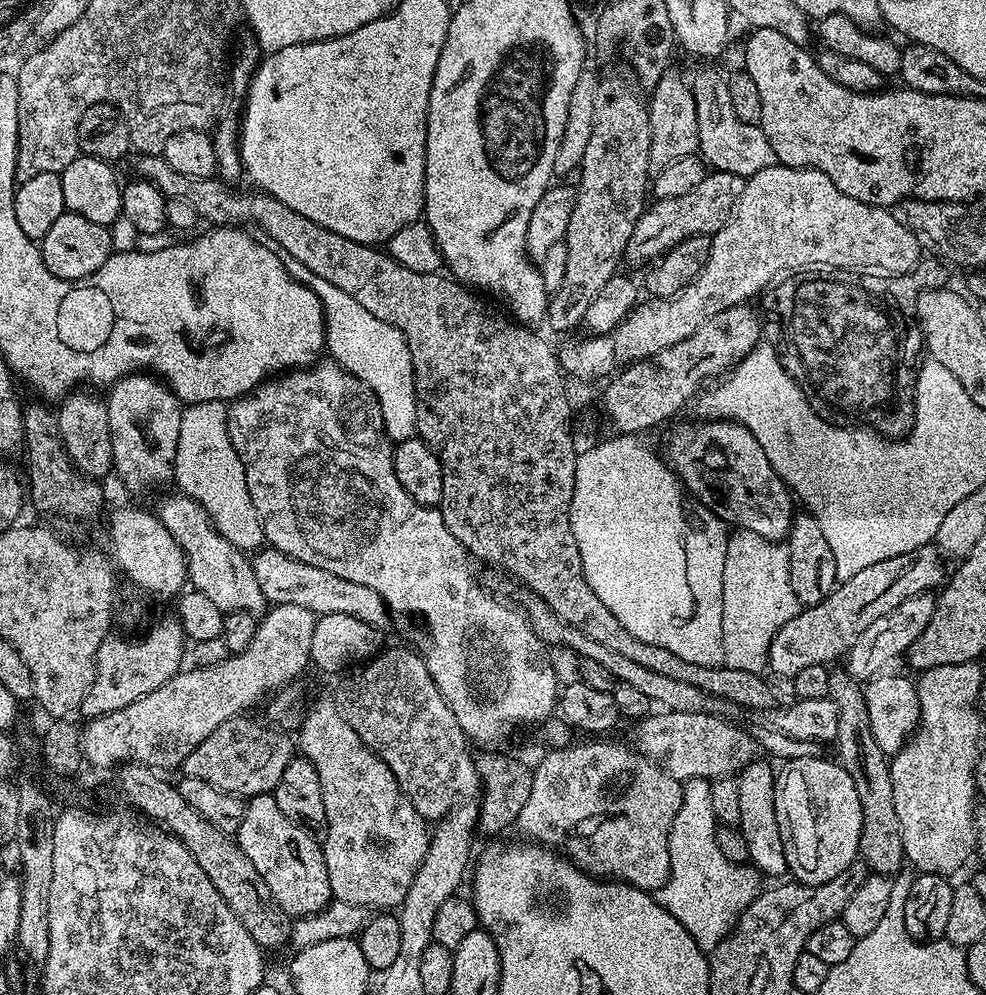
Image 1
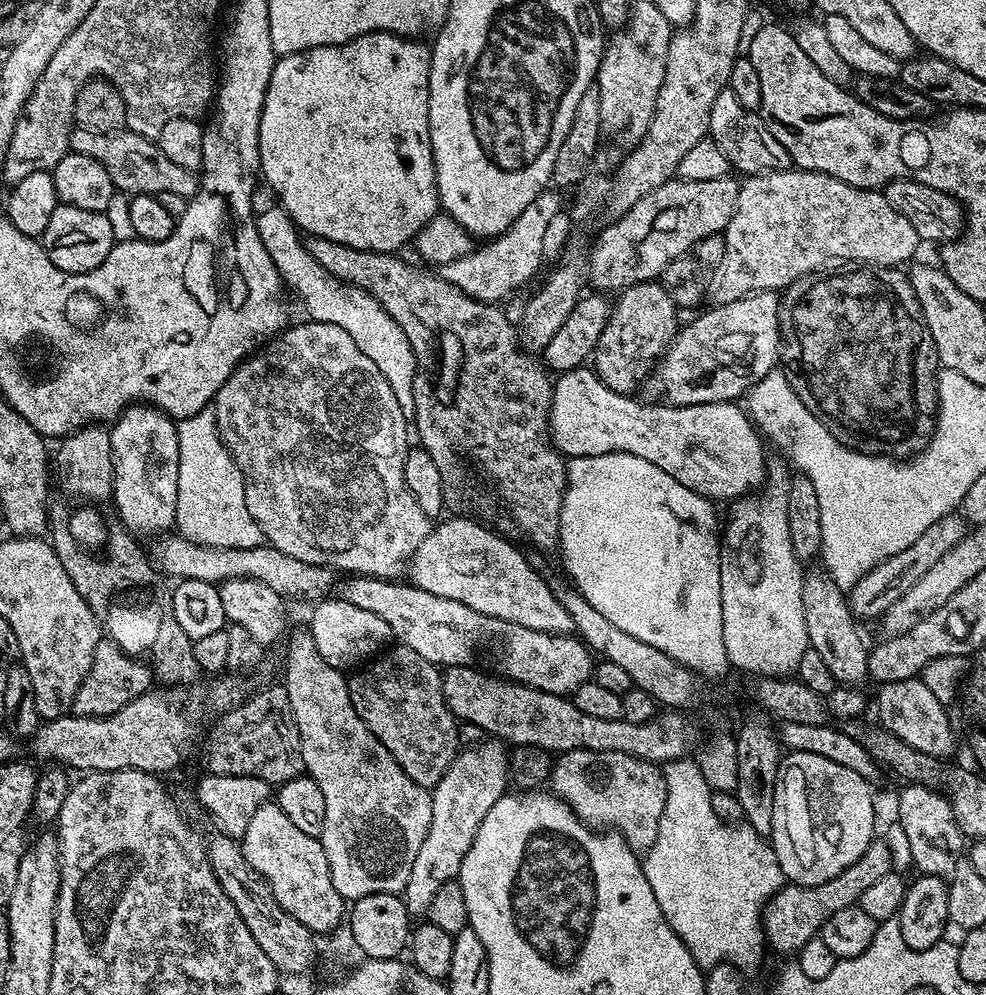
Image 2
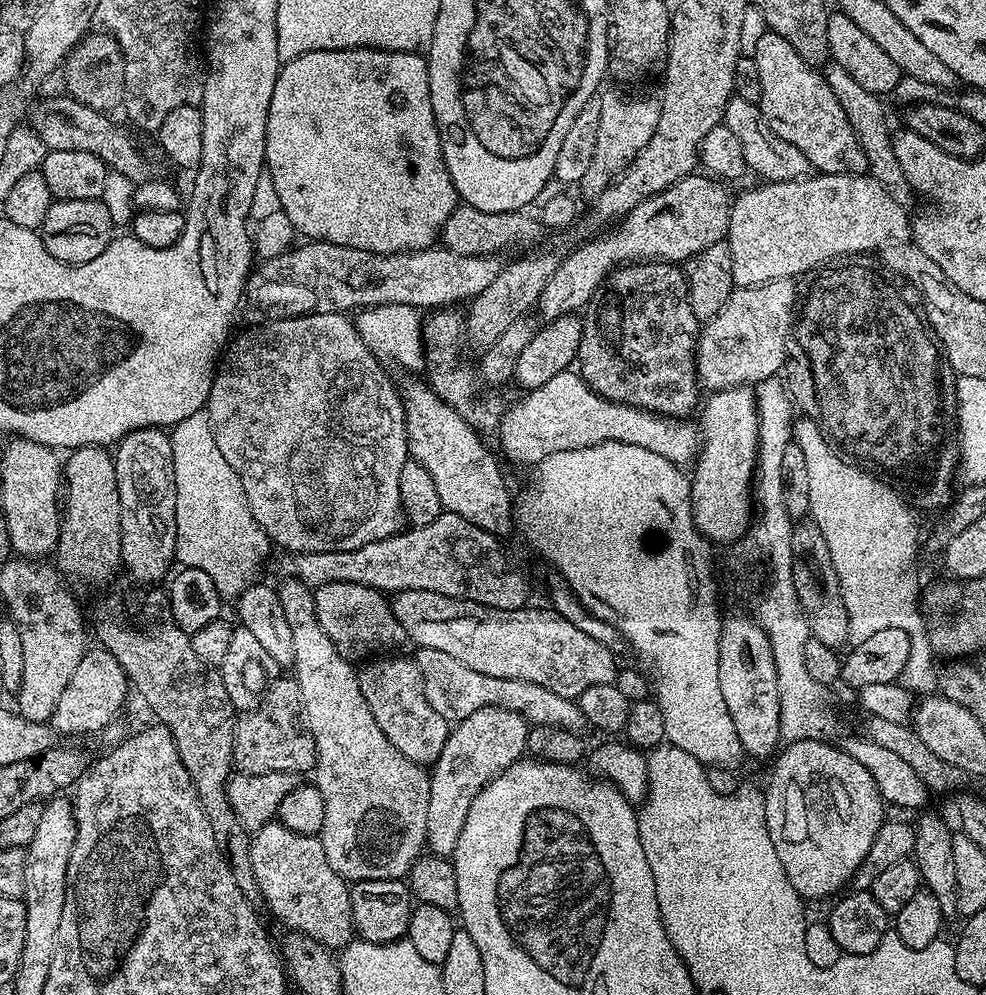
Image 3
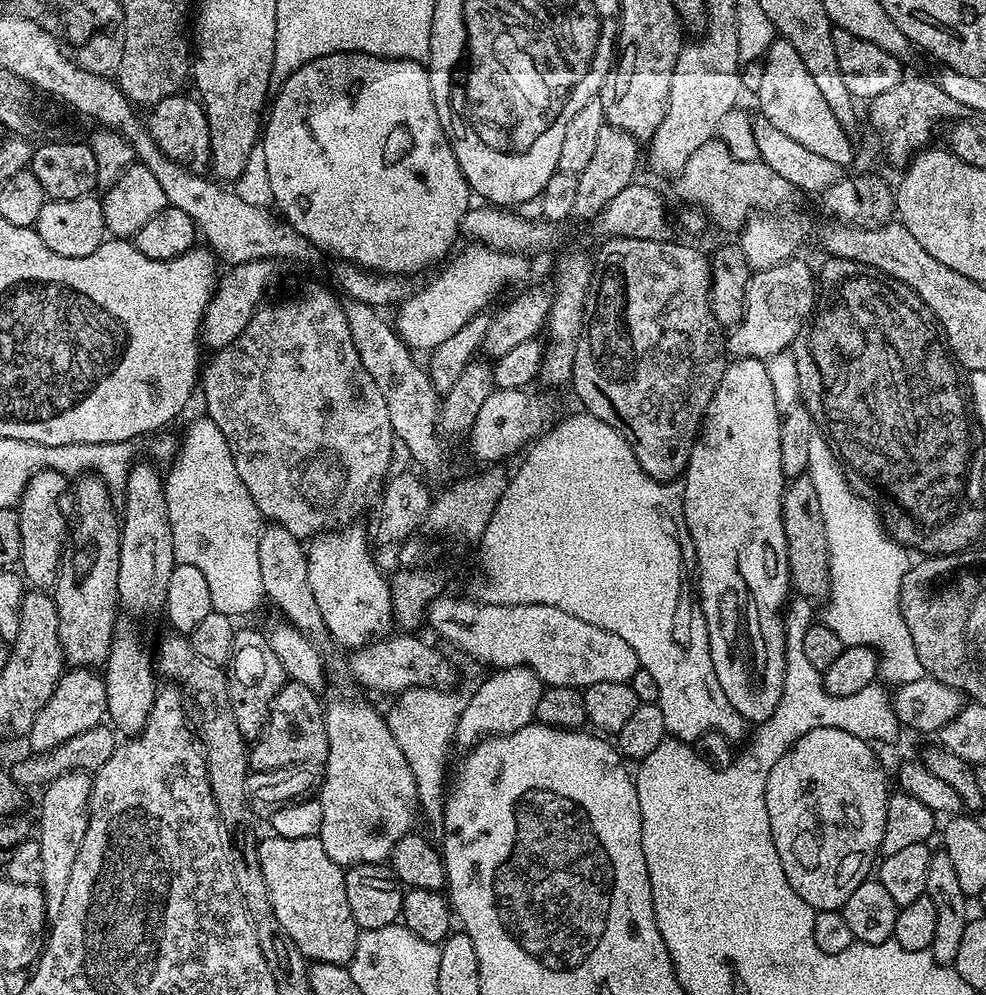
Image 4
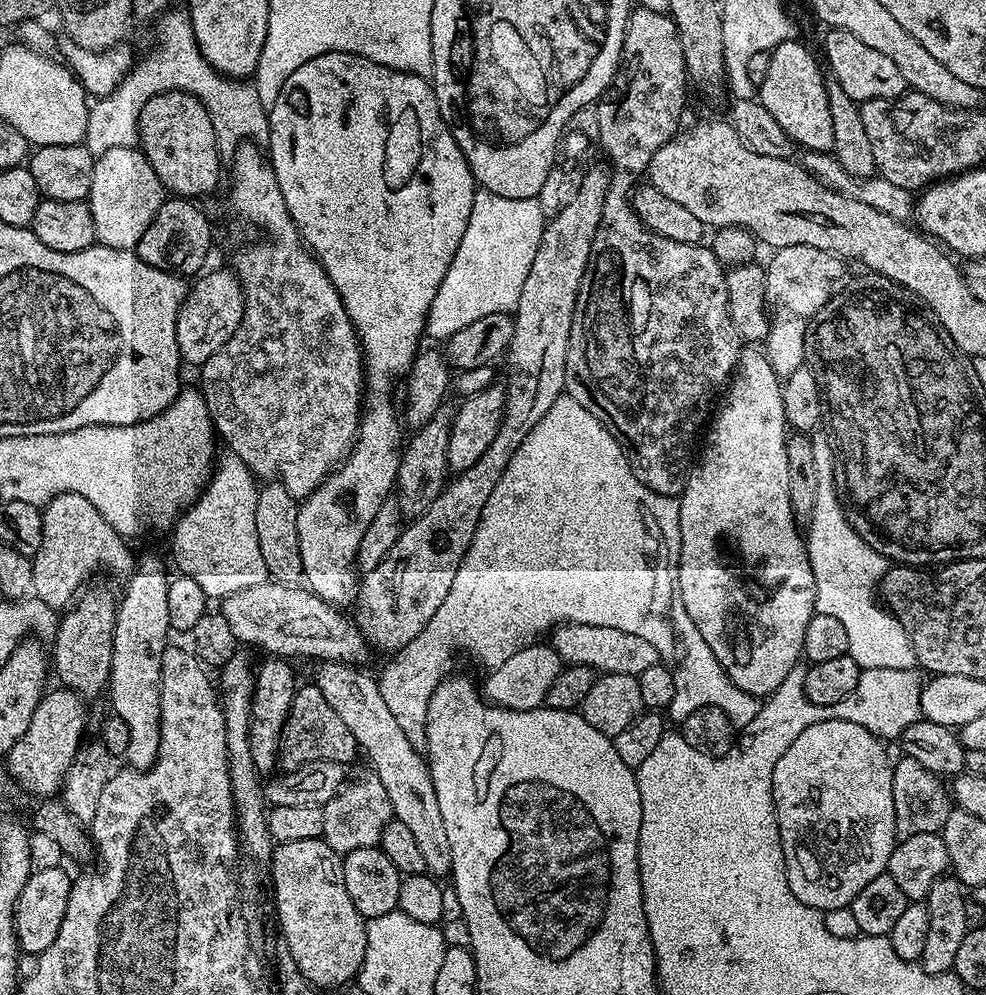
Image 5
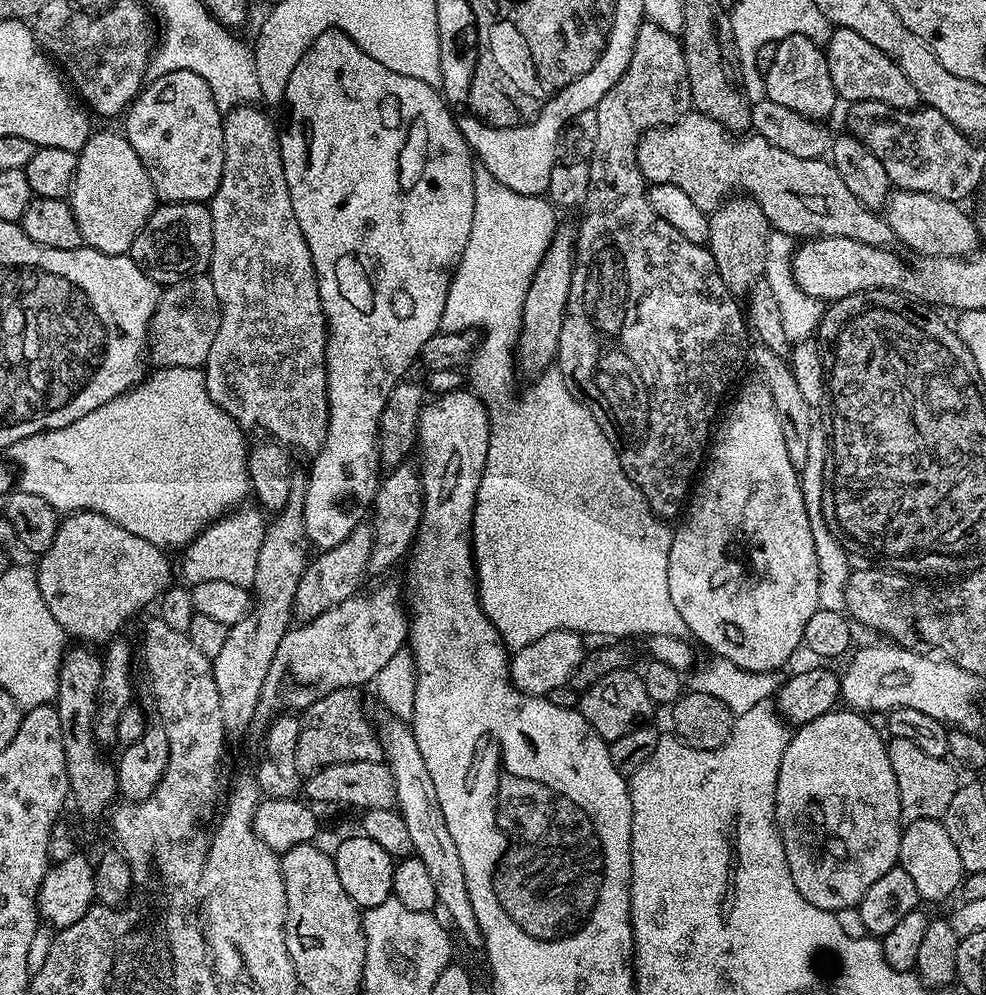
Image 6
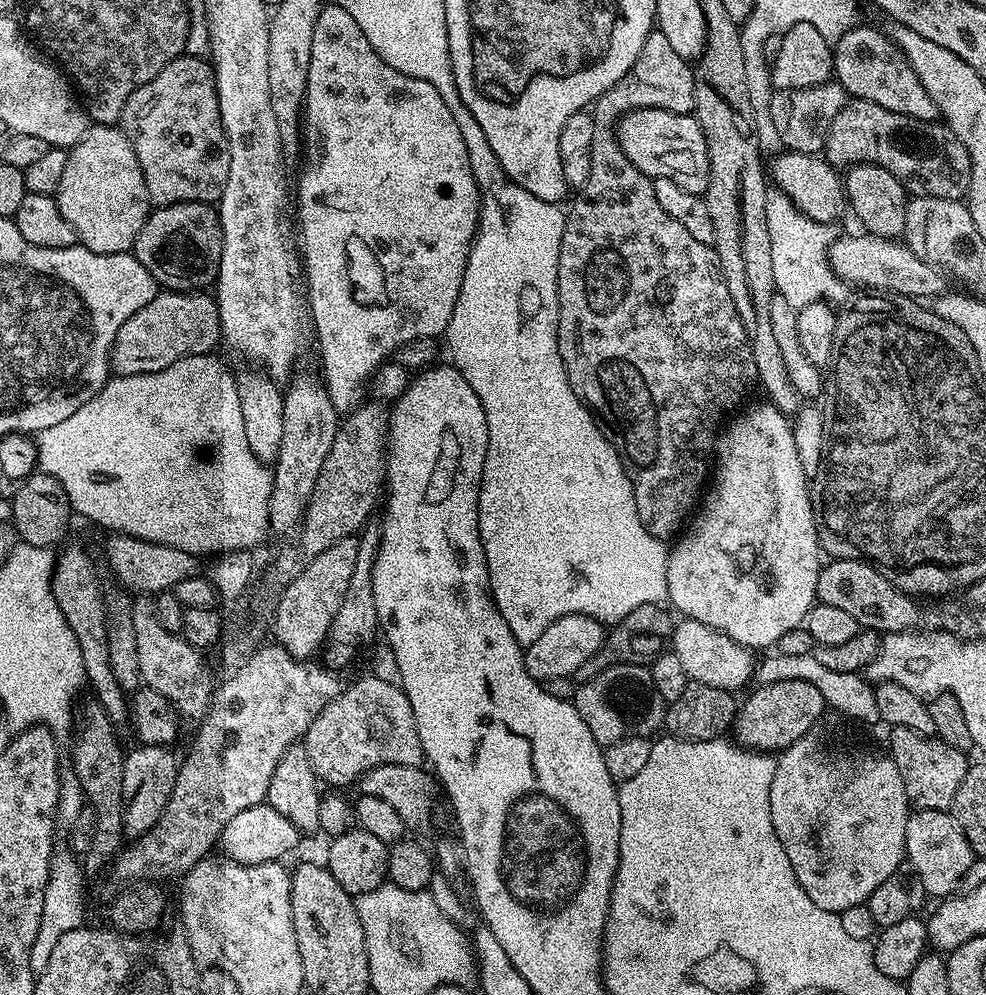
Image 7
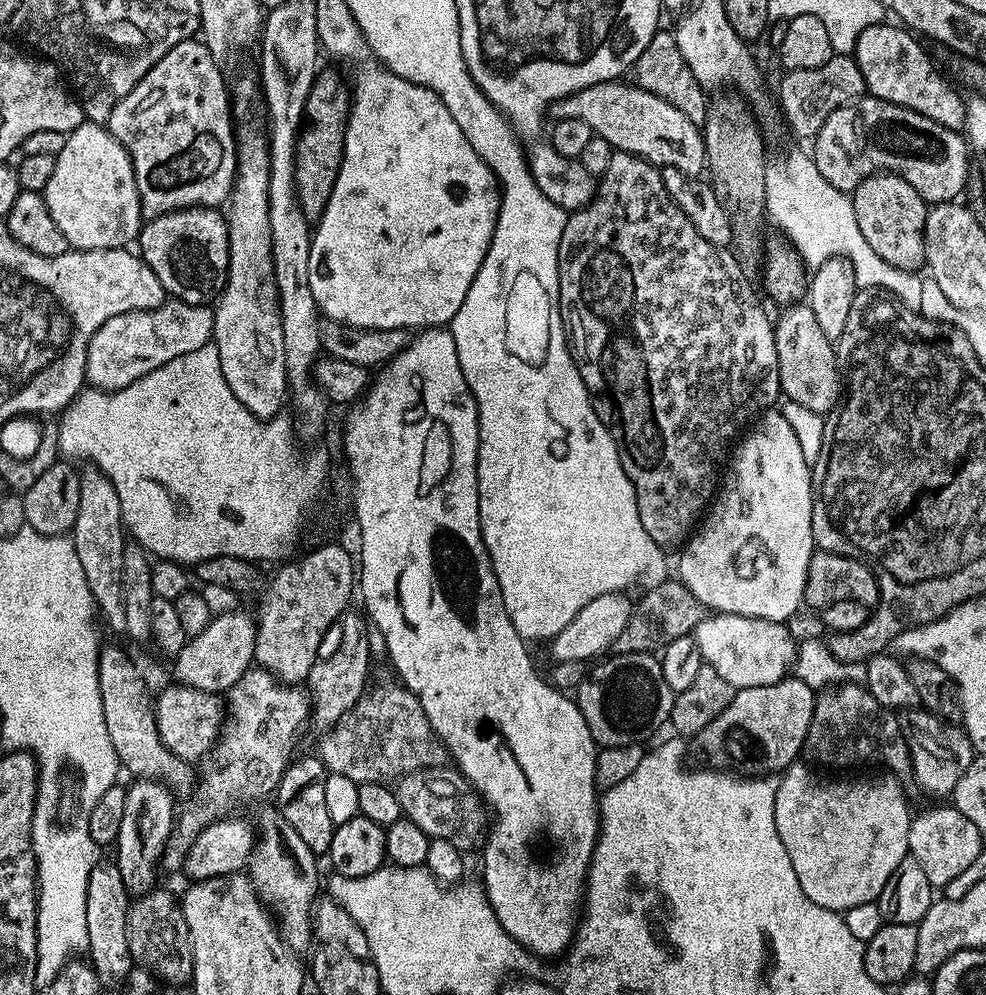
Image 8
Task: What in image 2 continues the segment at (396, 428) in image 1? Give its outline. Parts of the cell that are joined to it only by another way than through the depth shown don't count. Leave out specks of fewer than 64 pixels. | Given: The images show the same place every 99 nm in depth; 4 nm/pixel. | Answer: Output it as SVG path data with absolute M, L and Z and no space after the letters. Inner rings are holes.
M283 206L265 210L263 214L256 214L256 225L258 226L258 238L262 238L262 246L266 246L266 254L270 254L270 262L274 262L281 281L287 287L289 284L300 295L300 300L304 303L305 310L308 311L307 319L342 326L342 330L346 330L346 334L350 334L350 338L354 338L358 350L362 350L362 354L366 354L366 358L370 358L370 362L374 362L374 366L378 366L378 370L382 370L386 382L390 382L390 390L394 390L394 398L398 398L398 406L402 406L404 417L411 417L414 410L412 387L414 386L416 363L414 362L414 350L410 346L402 326L398 326L398 322L371 294L355 288L353 284L345 284L343 280L330 275L325 268L318 266L318 262L314 262L314 258L308 252L307 243L302 239L301 233Z

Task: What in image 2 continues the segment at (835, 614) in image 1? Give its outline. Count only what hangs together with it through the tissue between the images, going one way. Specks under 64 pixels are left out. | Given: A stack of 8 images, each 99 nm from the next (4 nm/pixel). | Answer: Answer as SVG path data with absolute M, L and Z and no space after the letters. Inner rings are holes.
M953 514L938 518L938 522L934 522L934 526L929 526L918 538L918 542L914 542L914 546L906 546L902 554L887 556L850 589L847 597L853 617L883 617L888 607L898 598L902 598L902 594L906 594L906 590L910 590L910 586L914 586L914 582L918 582L918 578L922 578L922 574L926 574L926 570L930 570L930 566L934 566L938 558L942 558L948 550L954 550L954 546L958 546L960 539L967 536L969 531L970 525L963 515Z

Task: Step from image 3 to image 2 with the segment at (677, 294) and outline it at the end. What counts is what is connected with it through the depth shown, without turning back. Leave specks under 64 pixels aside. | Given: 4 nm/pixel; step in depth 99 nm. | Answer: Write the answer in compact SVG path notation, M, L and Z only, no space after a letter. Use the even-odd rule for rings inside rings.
M659 282L635 284L619 293L612 304L612 313L606 322L606 330L602 330L602 338L598 338L598 346L592 353L591 363L600 380L615 392L635 393L635 388L637 391L648 379L648 373L652 371L654 362L659 361L665 350L671 346L673 338L676 337L682 324L682 320L679 320L676 315L678 315L678 309L672 300L672 295Z

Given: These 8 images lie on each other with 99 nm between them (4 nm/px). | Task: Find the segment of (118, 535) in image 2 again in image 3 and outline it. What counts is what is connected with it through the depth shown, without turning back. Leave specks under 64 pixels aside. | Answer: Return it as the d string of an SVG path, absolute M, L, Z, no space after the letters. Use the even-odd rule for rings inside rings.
M127 582L121 588L109 587L104 597L96 604L90 620L96 623L96 636L99 647L105 648L122 666L128 676L129 685L140 691L144 704L156 715L155 719L170 730L174 738L174 746L178 746L178 758L182 758L182 766L186 766L186 774L190 774L192 788L198 794L198 802L210 822L210 830L214 830L214 842L218 842L218 850L222 858L230 866L234 874L234 882L238 882L238 890L242 890L249 904L256 906L262 897L258 890L258 882L254 878L254 866L250 862L250 833L238 822L234 810L228 801L228 778L233 775L232 751L234 750L234 726L238 715L235 706L230 702L230 694L226 694L226 686L222 686L219 671L202 662L194 653L192 638L182 631L172 613L167 591L160 586L137 586Z

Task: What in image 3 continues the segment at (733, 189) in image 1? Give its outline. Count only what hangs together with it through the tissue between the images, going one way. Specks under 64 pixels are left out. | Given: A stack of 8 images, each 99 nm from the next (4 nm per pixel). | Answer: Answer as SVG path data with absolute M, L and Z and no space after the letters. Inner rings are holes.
M707 174L684 176L666 190L646 198L634 210L630 210L615 225L613 232L588 238L567 257L546 282L538 305L539 319L547 322L559 316L570 316L587 309L596 292L605 280L625 264L637 262L686 262L705 246L728 235L728 223L732 213L732 200L721 181ZM605 235L605 236L602 236ZM594 239L594 240L592 240ZM580 308L580 309L579 309Z

